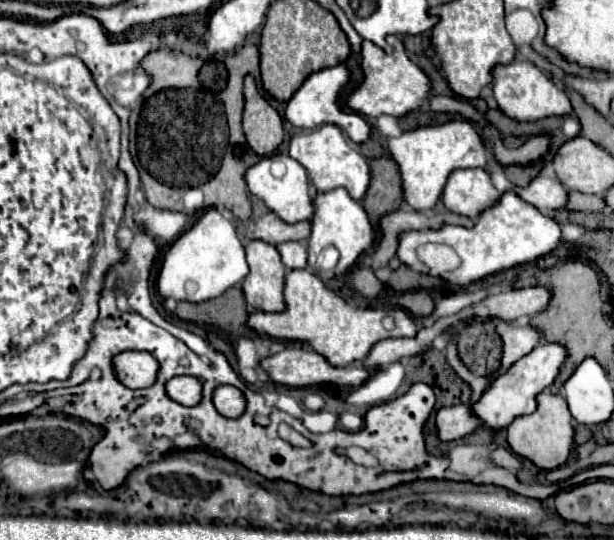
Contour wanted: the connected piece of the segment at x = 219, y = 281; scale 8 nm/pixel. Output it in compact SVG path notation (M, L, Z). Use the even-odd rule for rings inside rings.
M208 209L168 249L158 275L158 291L162 297L174 297L176 301L208 301L220 297L226 289L242 283L248 271L246 247L240 241L236 227L216 209Z

